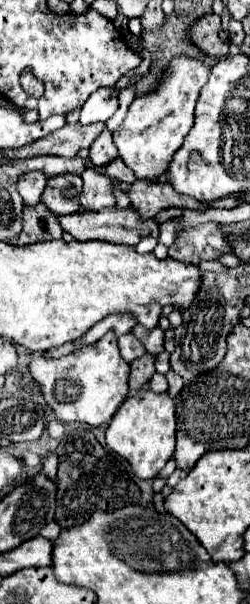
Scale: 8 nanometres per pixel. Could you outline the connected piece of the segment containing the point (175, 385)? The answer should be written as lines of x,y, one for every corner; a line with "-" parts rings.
168,371
168,373
166,373
166,379
168,379
168,383
170,383
170,389
168,389
170,397
176,397
176,395
184,389
184,381
182,381
182,377
178,377
174,371

